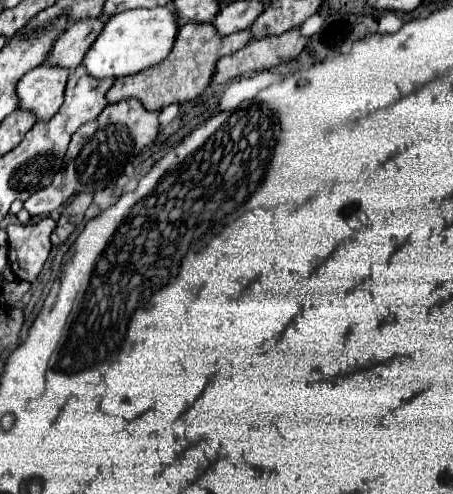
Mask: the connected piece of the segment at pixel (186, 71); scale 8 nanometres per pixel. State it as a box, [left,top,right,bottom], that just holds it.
[107,24,251,110]

